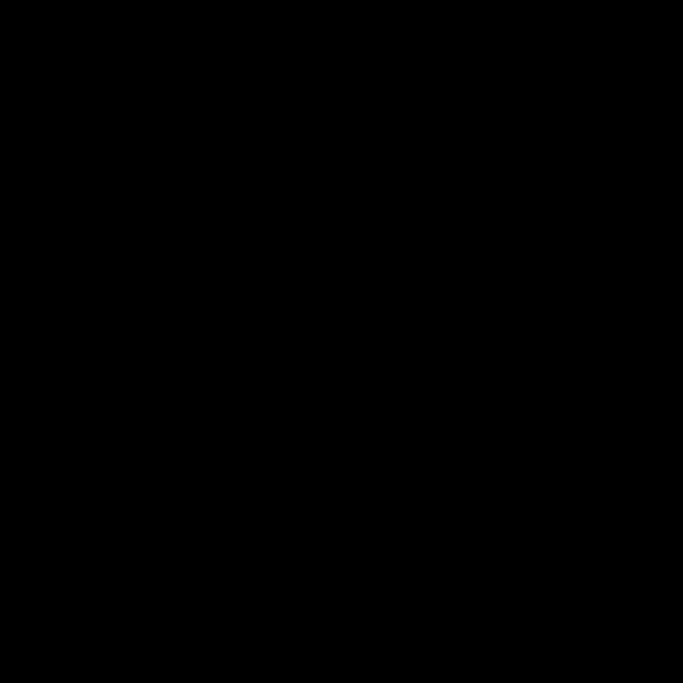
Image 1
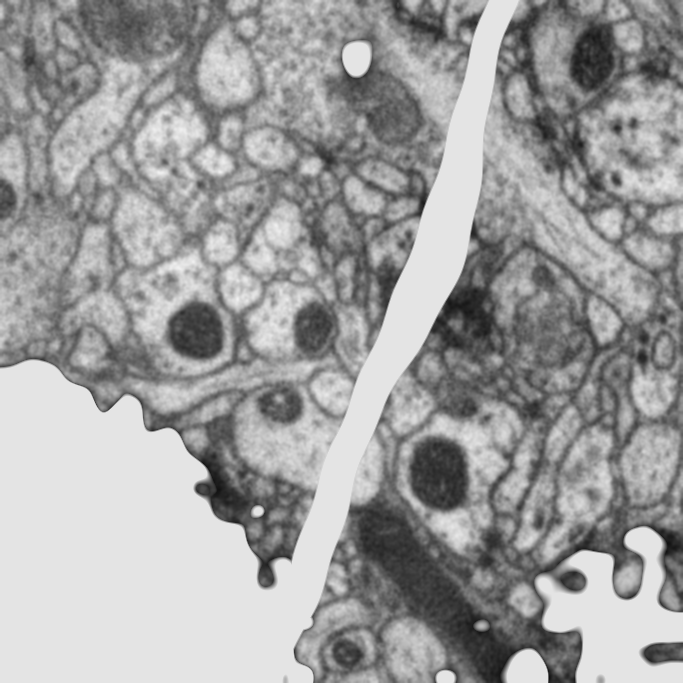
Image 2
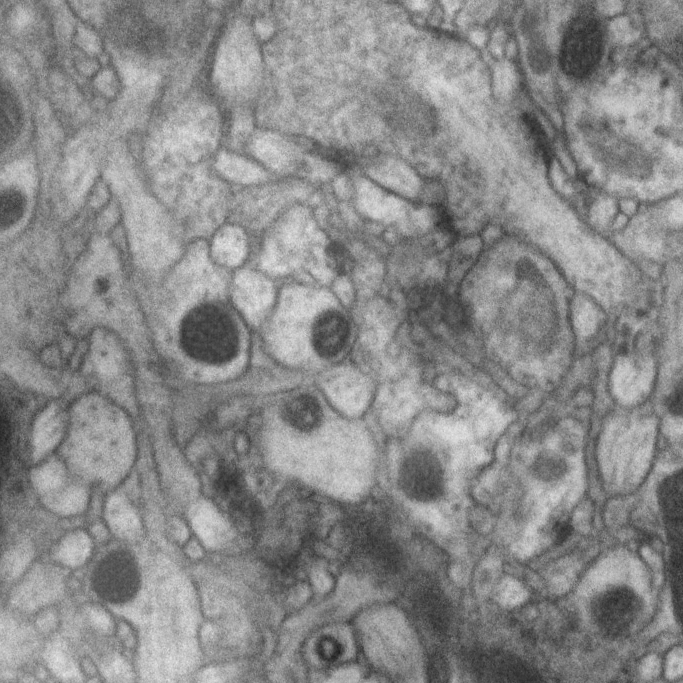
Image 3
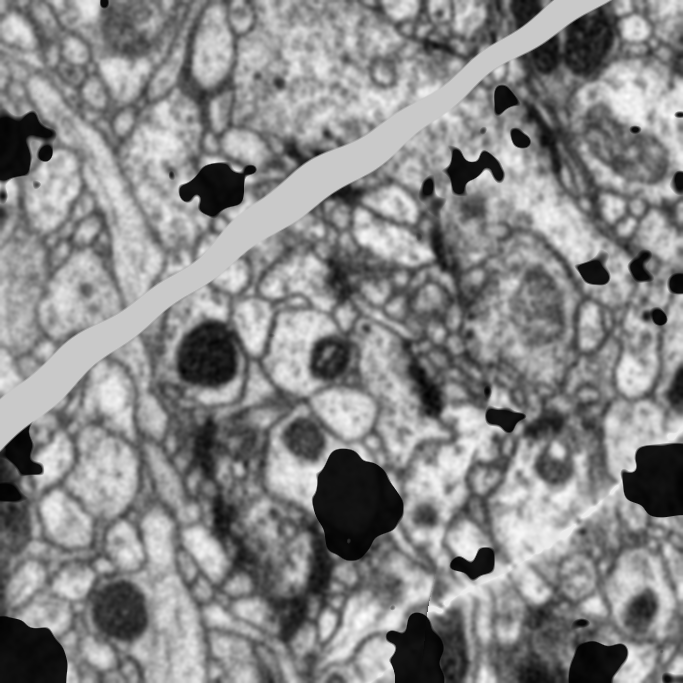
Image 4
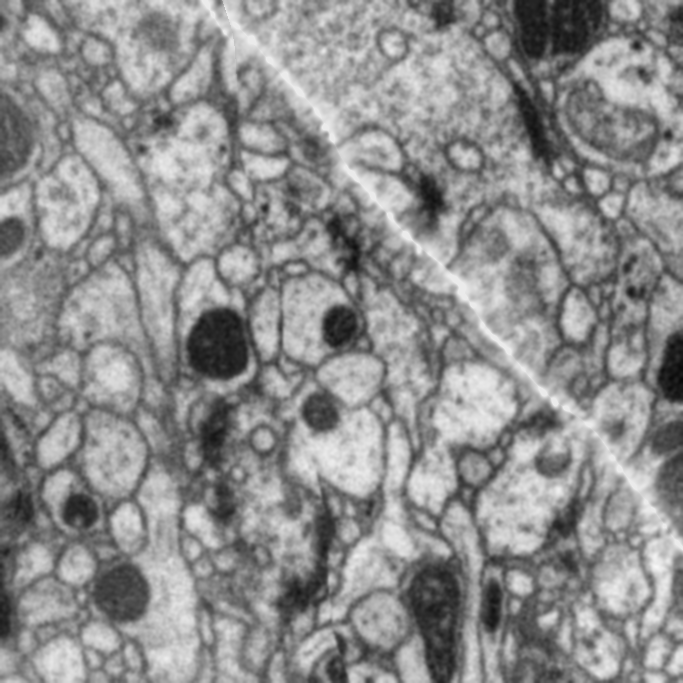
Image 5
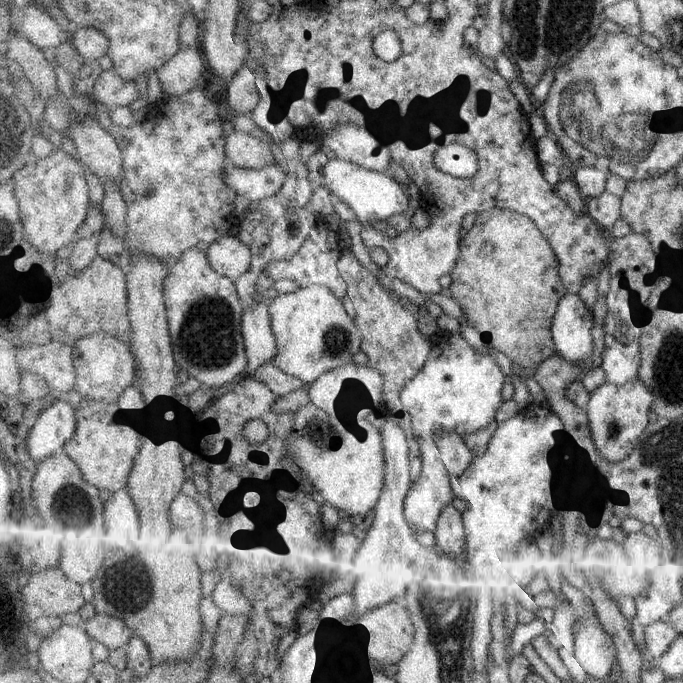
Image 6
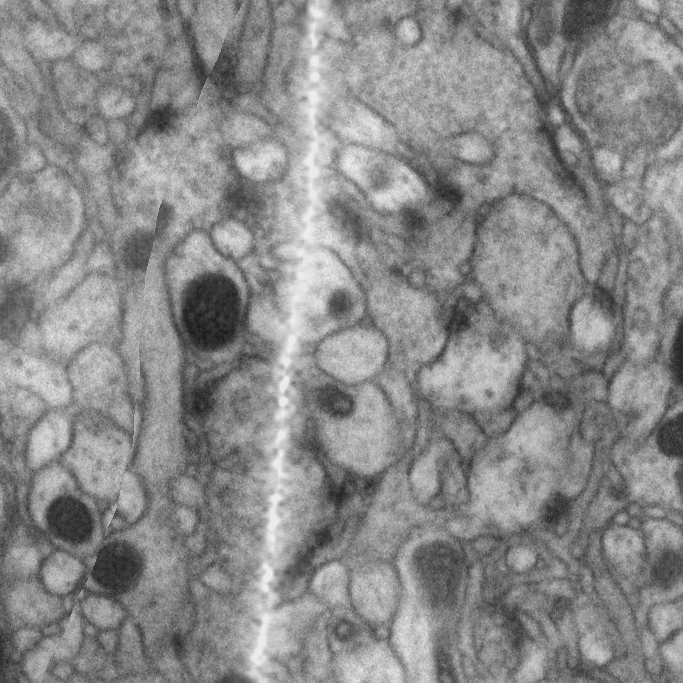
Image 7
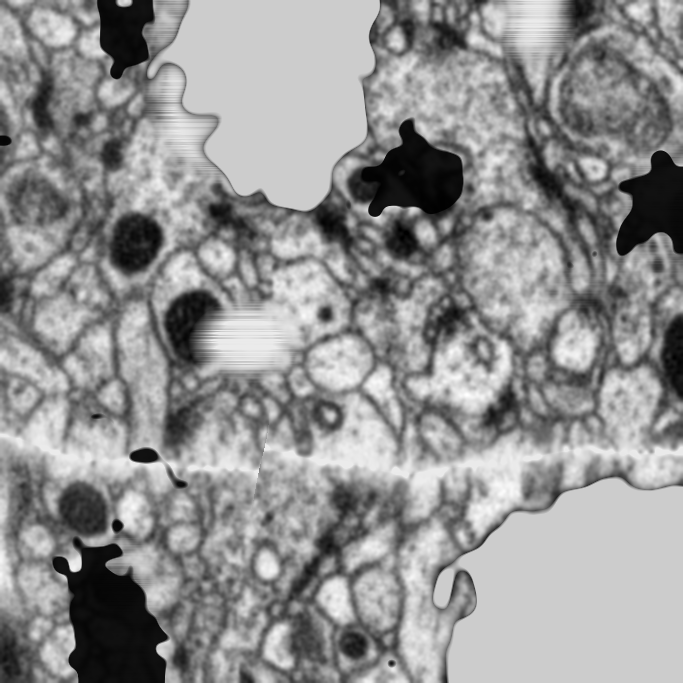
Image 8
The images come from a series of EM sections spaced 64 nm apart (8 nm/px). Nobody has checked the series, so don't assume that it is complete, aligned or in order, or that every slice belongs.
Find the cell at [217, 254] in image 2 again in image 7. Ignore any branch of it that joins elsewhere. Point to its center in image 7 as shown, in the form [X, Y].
[235, 238]

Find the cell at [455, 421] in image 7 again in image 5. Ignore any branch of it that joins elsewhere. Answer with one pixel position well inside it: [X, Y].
[476, 469]

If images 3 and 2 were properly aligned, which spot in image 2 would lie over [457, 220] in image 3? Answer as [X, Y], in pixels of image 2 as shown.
[479, 228]

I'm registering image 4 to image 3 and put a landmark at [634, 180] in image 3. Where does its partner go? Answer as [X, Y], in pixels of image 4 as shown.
[643, 183]

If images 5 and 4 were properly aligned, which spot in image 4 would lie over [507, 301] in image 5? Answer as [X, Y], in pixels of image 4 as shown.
[522, 318]

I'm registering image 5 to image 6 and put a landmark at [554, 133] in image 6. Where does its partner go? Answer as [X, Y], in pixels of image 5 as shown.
[560, 127]

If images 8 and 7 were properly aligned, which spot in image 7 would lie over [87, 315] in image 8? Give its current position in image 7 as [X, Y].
[91, 326]

